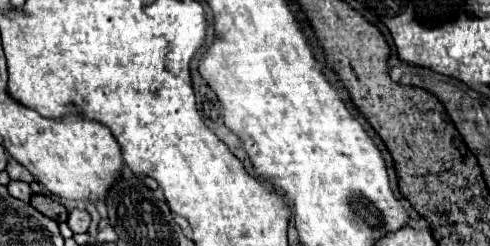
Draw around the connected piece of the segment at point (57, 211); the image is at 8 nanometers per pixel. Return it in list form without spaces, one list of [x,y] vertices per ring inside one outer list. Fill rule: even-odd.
[[[34,194],[30,204],[32,204],[38,212],[42,212],[44,216],[48,216],[48,218],[52,218],[52,220],[56,220],[56,222],[66,222],[66,220],[68,220],[68,210],[66,210],[62,204],[58,204],[58,202],[54,202],[52,198],[48,198],[48,196]]]

